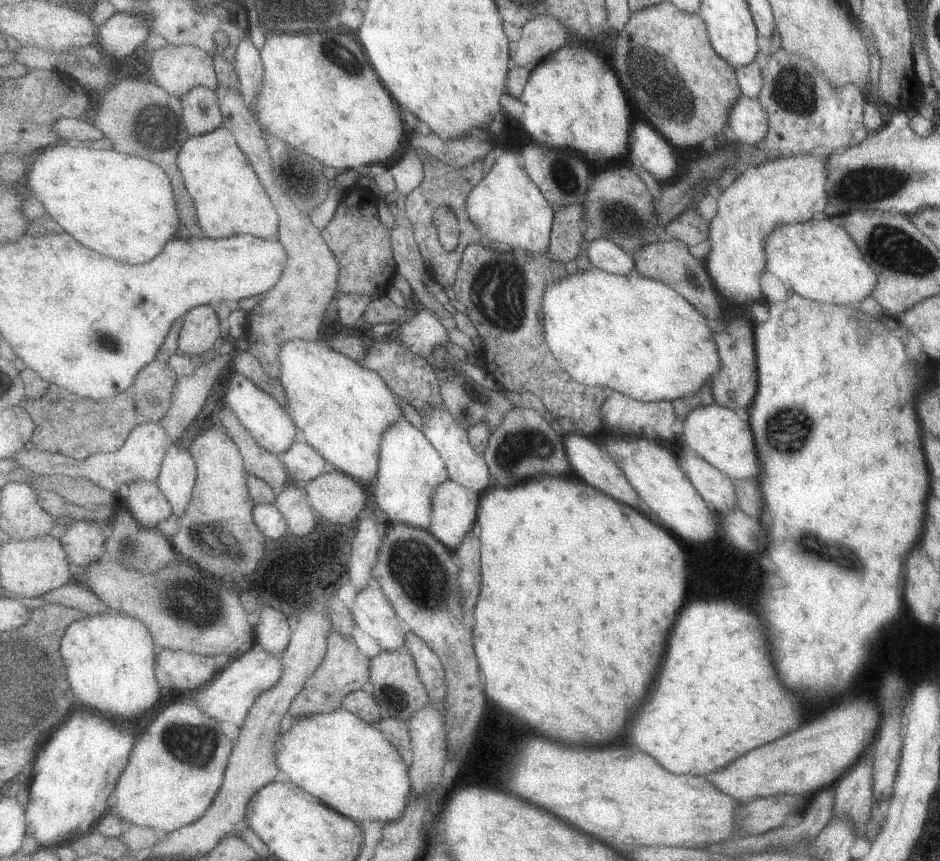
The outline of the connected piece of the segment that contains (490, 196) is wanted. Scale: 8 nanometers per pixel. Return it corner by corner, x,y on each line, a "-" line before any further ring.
503,146
497,150
497,158
495,158
491,172
483,178
481,184
475,186
475,190
469,196
469,218
479,228
479,232
493,244
509,244
521,252
529,252
535,256
547,256
553,246
553,228
555,228
557,212
555,212
553,204
547,200
545,192
537,186
537,182
531,180
527,168
519,164
519,160
517,160
519,154
521,152
513,152

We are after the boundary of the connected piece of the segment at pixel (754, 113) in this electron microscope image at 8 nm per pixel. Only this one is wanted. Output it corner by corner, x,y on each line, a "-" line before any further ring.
741,94
735,106
729,112
729,138
733,138
739,146
753,148
761,144
767,136
769,118
759,100
751,100

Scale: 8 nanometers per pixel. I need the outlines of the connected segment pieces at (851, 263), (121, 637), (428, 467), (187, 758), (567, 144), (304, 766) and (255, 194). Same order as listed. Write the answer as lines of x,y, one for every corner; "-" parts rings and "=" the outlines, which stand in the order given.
829,216
775,228
771,234
767,234
765,254
765,272
789,284
789,292
813,302
851,306
871,296
877,286
877,274
863,260
863,254
853,238
845,232
845,228
833,226
=
87,616
71,624
63,650
69,684
79,702
97,714
115,720
137,720
145,716
161,698
165,680
155,676
155,640
149,626
133,616
=
403,418
389,428
381,448
381,472
375,486
375,502
387,512
389,524
407,524
431,532
433,500
439,486
449,480
451,476
445,458
421,428
411,424
409,418
=
185,698
185,702
165,708
153,720
153,724
149,724
149,730
137,740
131,752
131,762
119,780
117,792
113,794
111,810
121,814
131,826
149,826
165,834
181,830
201,820
209,812
209,808
215,804
217,794
225,786
227,768
233,756
233,750
235,750
235,744
231,742
231,738
225,736
223,722
211,718
205,710
197,706
197,702
=
569,44
567,48
555,52
551,58
533,68
525,94
521,96
525,104
525,118
521,120
525,132
539,144
557,148
557,150
575,150
581,152
585,160
593,164
605,164
611,160
629,162
631,156
631,138
633,132
633,110
629,98
623,90
623,82
617,78
615,70
607,64
605,58
595,56
591,50
579,44
=
345,708
333,714
293,720
293,724
285,720
277,748
281,776
321,798
347,818
359,824
365,820
385,824
403,820
413,796
411,768
407,768
399,748
379,726
365,722
=
223,126
211,134
189,138
179,154
179,168
185,176
185,186
197,204
195,216
205,238
223,240
243,234
273,242
281,238
281,214
265,192
265,184
255,172
257,168
249,162
237,136
229,128

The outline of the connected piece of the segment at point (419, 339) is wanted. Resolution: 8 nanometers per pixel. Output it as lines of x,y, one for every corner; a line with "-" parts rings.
419,312
411,324
399,328
399,338
415,354
429,358
437,346
449,346
449,332
435,312

